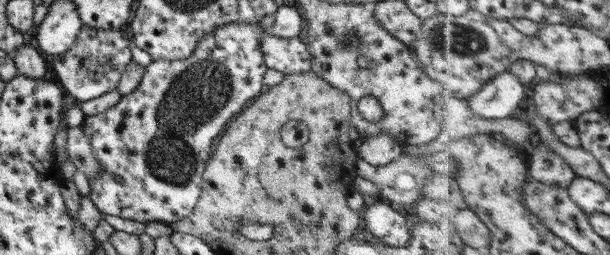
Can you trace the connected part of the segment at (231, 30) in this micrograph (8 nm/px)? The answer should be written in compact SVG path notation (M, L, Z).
M230 22L223 26L218 26L215 32L206 34L195 47L195 50L187 58L181 60L153 60L144 67L143 74L141 74L141 81L135 87L133 92L126 95L120 95L118 103L106 109L102 113L97 113L91 116L85 116L82 120L83 134L89 139L89 144L93 149L93 156L99 163L100 172L98 176L88 181L90 193L88 197L91 202L97 207L97 210L103 214L111 214L111 216L118 216L127 218L129 220L136 220L137 222L175 222L185 218L195 206L198 196L200 195L200 184L202 180L202 172L206 166L206 160L211 152L211 144L213 138L223 130L236 114L240 112L241 106L247 104L251 98L259 95L263 88L263 73L266 66L263 64L263 55L260 51L260 34L267 33L260 26L256 24L243 24L242 22Z

